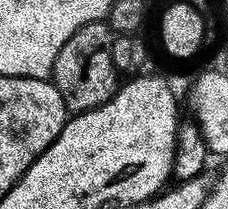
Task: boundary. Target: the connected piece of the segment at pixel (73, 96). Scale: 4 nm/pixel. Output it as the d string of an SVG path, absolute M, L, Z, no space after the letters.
M95 20L93 24L82 26L73 36L66 38L66 46L58 50L50 79L58 86L58 94L62 94L62 102L66 102L69 113L94 110L116 93L118 67L111 60L113 37L112 29L104 20Z

